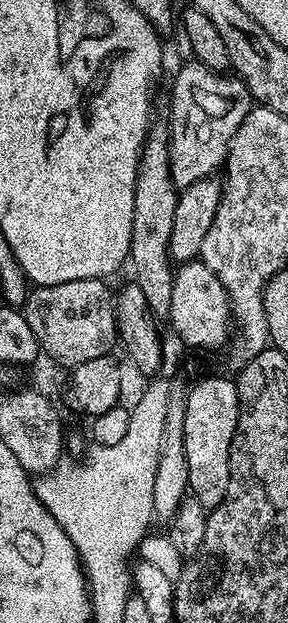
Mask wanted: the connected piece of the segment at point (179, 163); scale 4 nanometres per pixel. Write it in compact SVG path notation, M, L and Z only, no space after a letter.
M195 59L181 64L172 81L170 120L170 175L177 190L183 191L213 176L225 164L235 132L252 110L254 102L244 82L235 75L216 73Z

